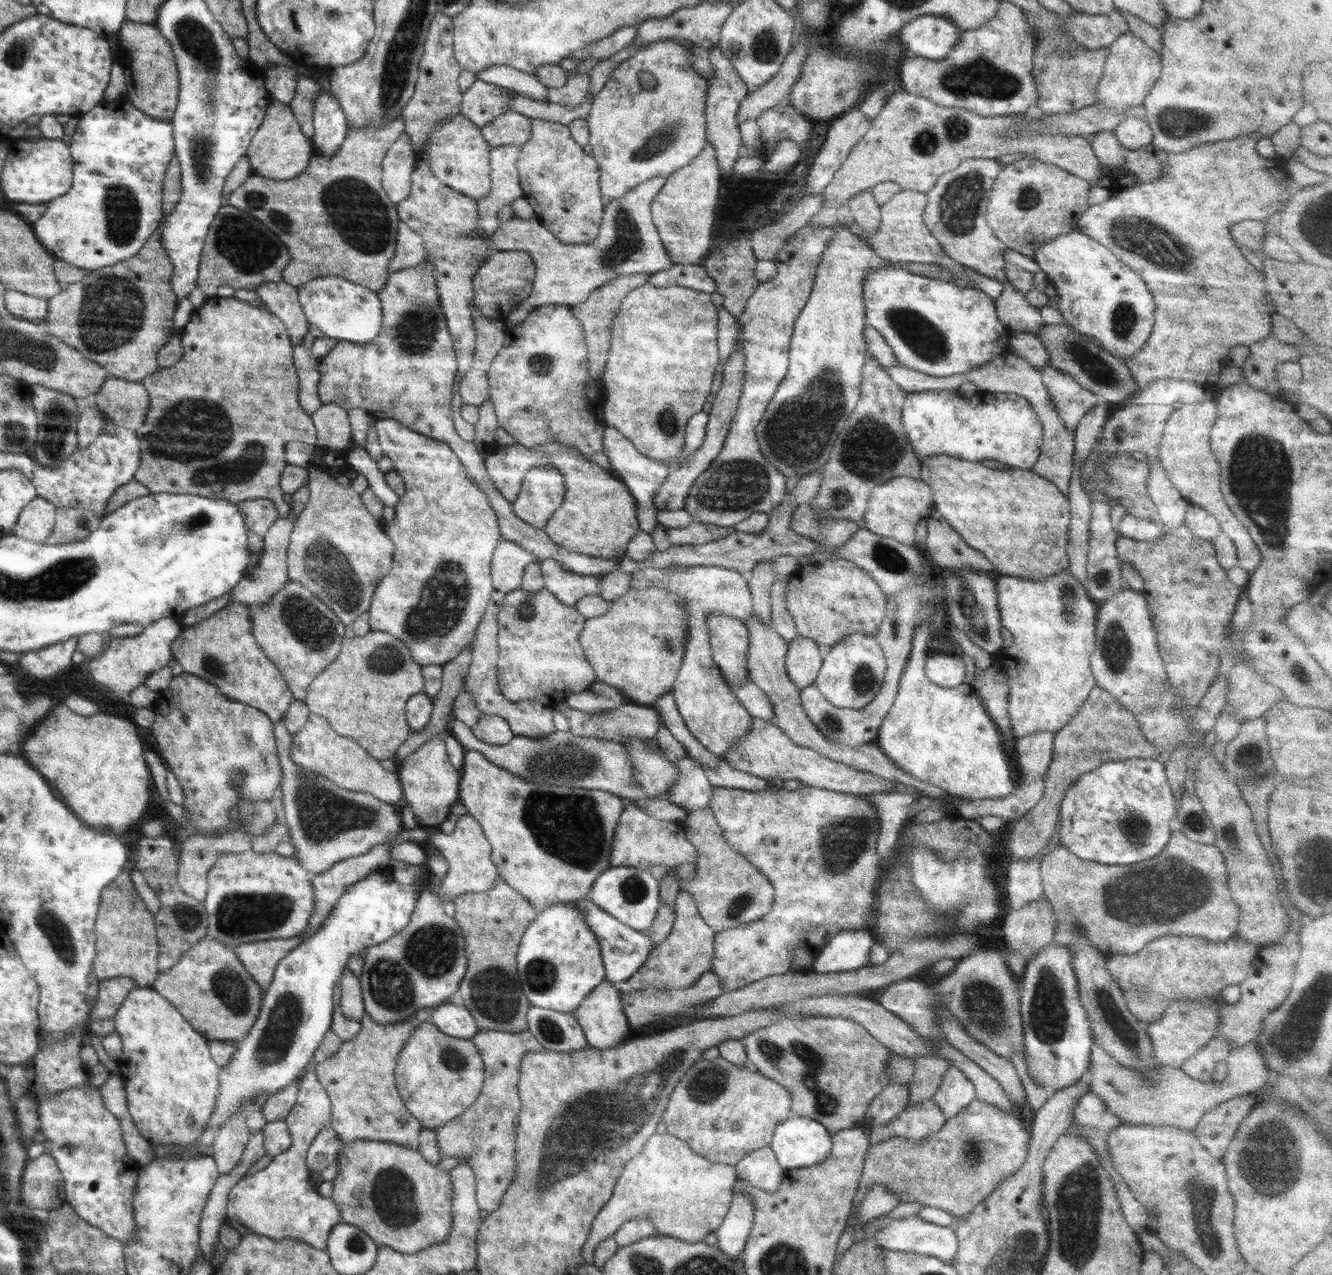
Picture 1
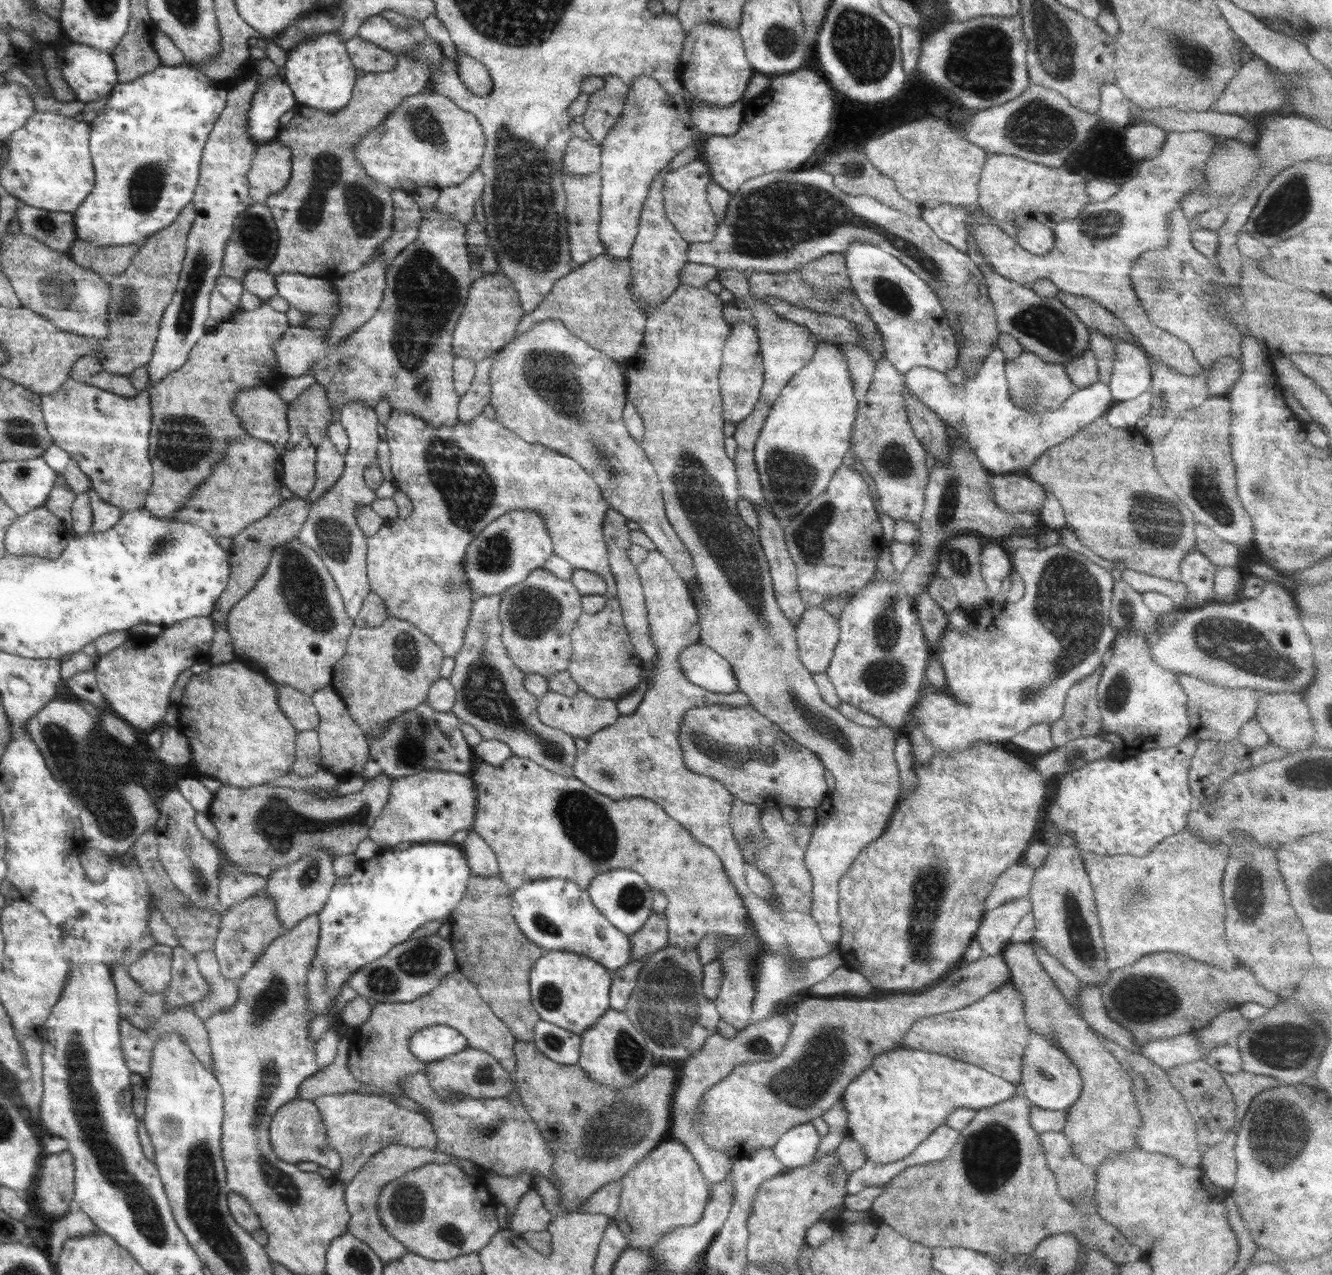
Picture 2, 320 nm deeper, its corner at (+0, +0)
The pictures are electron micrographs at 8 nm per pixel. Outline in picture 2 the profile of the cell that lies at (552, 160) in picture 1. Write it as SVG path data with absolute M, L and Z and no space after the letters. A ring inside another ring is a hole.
M561 168L561 177L563 178L563 187L567 200L565 215L571 250L571 265L573 270L576 270L581 264L607 252L605 246L601 243L599 235L599 224L601 221L601 174L599 172L580 175L567 174Z

